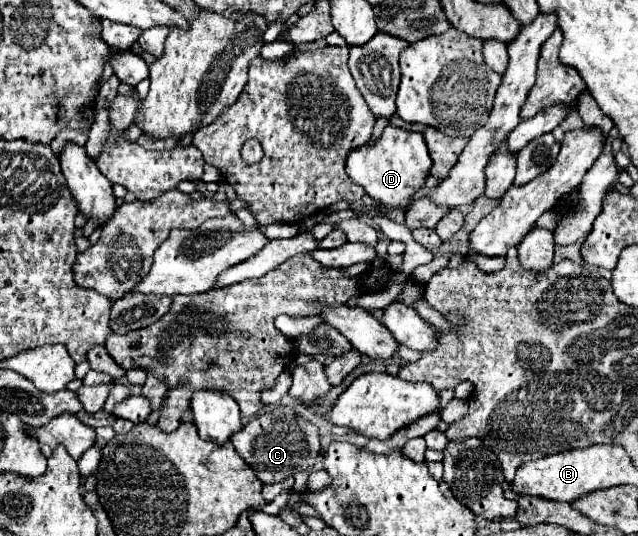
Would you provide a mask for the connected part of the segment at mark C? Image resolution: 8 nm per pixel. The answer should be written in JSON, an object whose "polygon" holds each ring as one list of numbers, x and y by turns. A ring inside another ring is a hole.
{"polygon":[[278,405,254,417,248,425,242,427,242,431,234,433,230,441,234,443,238,455,252,467,252,471,262,483,276,483,286,477,294,477,296,471,304,469,298,467,298,461,302,465,302,459,310,459,320,453,318,427,294,413,294,409,288,405]]}

